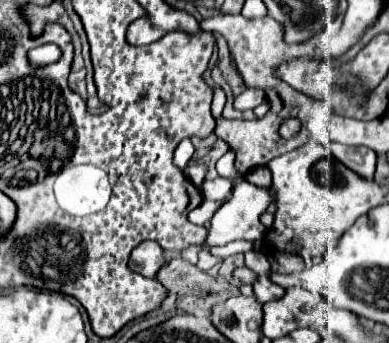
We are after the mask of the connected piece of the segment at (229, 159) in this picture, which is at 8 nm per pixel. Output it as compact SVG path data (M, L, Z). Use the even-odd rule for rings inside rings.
M227 151L219 161L217 161L217 171L219 171L219 175L221 177L225 177L225 179L237 179L239 177L239 173L237 173L237 169L235 169L235 165L233 165L233 153L231 151Z

